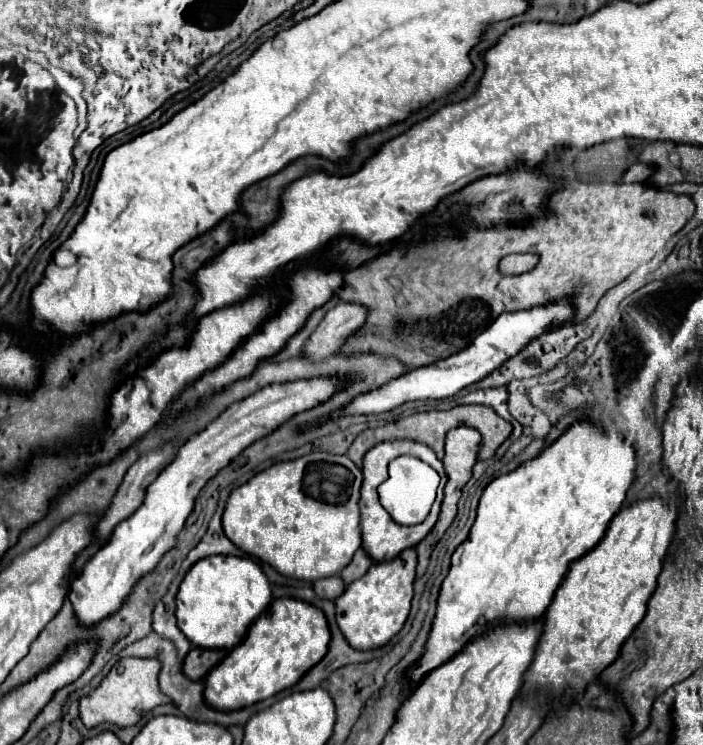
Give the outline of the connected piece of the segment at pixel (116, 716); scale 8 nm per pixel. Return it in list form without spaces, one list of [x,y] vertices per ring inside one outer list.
[[[121,658],[119,662],[115,662],[111,672],[99,684],[99,688],[79,700],[83,724],[87,728],[95,728],[99,724],[109,722],[119,728],[127,728],[127,726],[137,724],[137,720],[141,718],[141,714],[139,714],[141,702],[153,702],[153,706],[157,706],[159,702],[169,704],[171,700],[167,698],[167,694],[163,694],[159,690],[159,684],[157,684],[159,670],[161,670],[161,666],[159,666],[157,658],[143,658],[143,660],[141,658]]]

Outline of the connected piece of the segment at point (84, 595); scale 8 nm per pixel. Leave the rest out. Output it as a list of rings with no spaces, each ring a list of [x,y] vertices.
[[[319,378],[299,380],[285,384],[271,384],[241,402],[231,404],[215,422],[203,432],[191,436],[177,452],[175,460],[151,482],[143,504],[113,530],[109,542],[83,566],[79,578],[71,584],[69,600],[73,602],[75,614],[81,624],[95,624],[105,616],[119,610],[129,596],[133,584],[149,570],[153,570],[159,558],[175,546],[175,538],[193,510],[193,502],[199,490],[209,478],[213,478],[223,466],[227,466],[243,448],[255,440],[273,432],[281,422],[297,412],[325,402],[335,390],[339,390],[345,378]]]

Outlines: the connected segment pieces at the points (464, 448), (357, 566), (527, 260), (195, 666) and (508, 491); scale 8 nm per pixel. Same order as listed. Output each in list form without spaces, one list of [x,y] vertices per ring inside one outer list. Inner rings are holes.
[[[459,426],[455,430],[451,430],[447,434],[447,440],[445,440],[445,458],[443,458],[443,466],[445,466],[445,472],[447,472],[447,486],[445,486],[445,498],[443,498],[443,504],[441,504],[441,514],[439,514],[439,520],[437,524],[433,526],[433,532],[427,534],[427,538],[423,538],[423,542],[419,542],[419,546],[415,548],[417,550],[417,578],[421,578],[427,570],[427,564],[429,564],[429,556],[431,556],[431,550],[433,546],[441,540],[441,536],[445,534],[445,530],[451,526],[455,514],[457,514],[457,502],[461,498],[461,486],[465,486],[471,478],[471,468],[473,464],[477,462],[477,450],[479,450],[479,444],[481,444],[481,434],[473,428],[467,428],[467,426]]]
[[[359,548],[359,550],[355,552],[353,560],[349,562],[349,566],[345,566],[345,568],[341,570],[341,578],[345,580],[345,584],[351,584],[353,580],[361,578],[369,566],[371,566],[371,558],[367,558],[365,550]]]
[[[527,252],[527,254],[509,254],[509,256],[501,258],[499,270],[503,274],[519,274],[519,272],[531,270],[537,262],[539,262],[539,256],[531,254],[531,252]]]
[[[193,648],[185,662],[183,662],[183,674],[191,680],[203,680],[207,676],[207,672],[219,664],[223,658],[223,650],[219,654],[219,650],[205,650],[205,648]]]
[[[579,420],[539,456],[525,460],[517,470],[495,478],[481,494],[477,518],[467,540],[453,554],[451,570],[443,580],[437,600],[437,616],[427,642],[423,666],[419,666],[419,674],[415,674],[415,682],[431,672],[431,668],[447,662],[491,622],[543,616],[557,586],[565,578],[567,564],[583,556],[583,552],[591,550],[603,538],[611,518],[621,508],[625,494],[633,484],[637,460],[635,446],[623,434],[601,430],[593,420]]]

